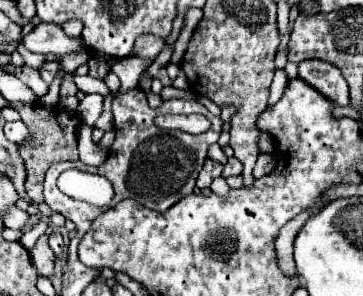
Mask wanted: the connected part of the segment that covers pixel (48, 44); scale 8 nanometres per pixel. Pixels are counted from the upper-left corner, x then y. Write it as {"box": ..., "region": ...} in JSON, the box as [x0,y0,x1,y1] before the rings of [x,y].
{"box":[22,23,86,55],"region":[[[40,23],[22,37],[22,45],[32,53],[54,53],[66,55],[72,51],[86,51],[82,39],[66,37],[60,25]]]}

